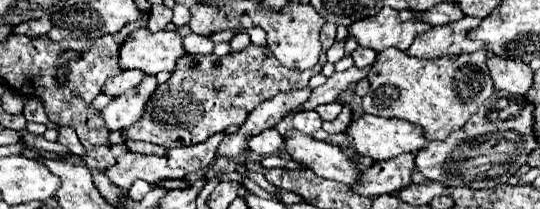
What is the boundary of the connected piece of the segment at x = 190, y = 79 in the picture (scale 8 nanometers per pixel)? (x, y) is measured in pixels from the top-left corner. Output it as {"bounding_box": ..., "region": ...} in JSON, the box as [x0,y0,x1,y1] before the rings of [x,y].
{"bounding_box":[122,22,336,150],"region":[[[326,22],[320,30],[320,62],[316,62],[312,70],[284,68],[266,46],[260,48],[254,44],[250,44],[244,52],[230,52],[226,56],[186,54],[176,64],[170,80],[156,88],[148,100],[144,116],[140,116],[140,122],[122,130],[122,138],[158,144],[168,150],[176,146],[200,144],[212,134],[224,132],[228,126],[242,126],[248,112],[254,110],[260,102],[276,96],[278,92],[306,88],[308,80],[326,64],[324,54],[334,44],[334,36],[336,26]]]}

